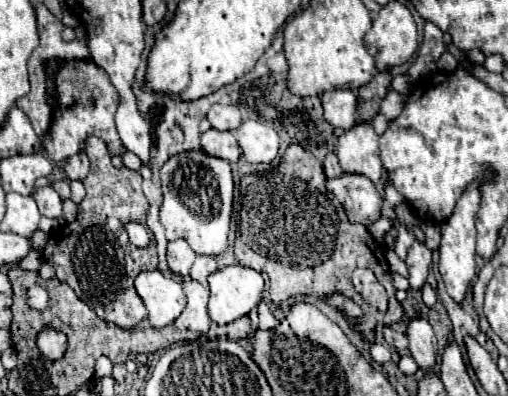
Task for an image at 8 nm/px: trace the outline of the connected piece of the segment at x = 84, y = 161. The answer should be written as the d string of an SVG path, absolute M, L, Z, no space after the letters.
M83 151L67 159L65 173L69 175L69 179L85 179L87 171L89 171L89 159L87 159L87 155Z

